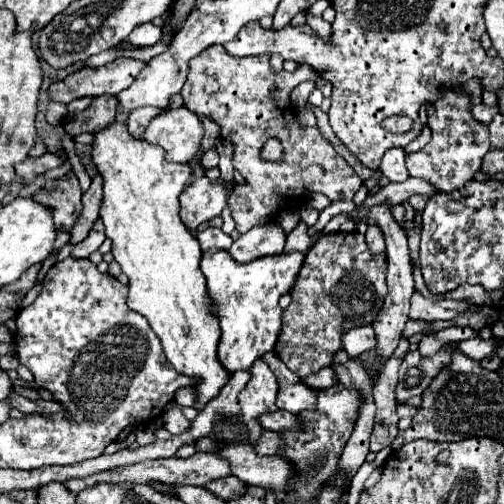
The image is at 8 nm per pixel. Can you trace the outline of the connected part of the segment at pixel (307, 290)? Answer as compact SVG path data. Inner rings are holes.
M357 231L351 233L323 233L317 243L305 253L303 267L297 275L297 281L289 295L293 297L291 305L283 311L283 329L275 345L275 353L281 361L299 377L307 377L317 373L323 367L333 365L333 355L341 349L341 335L353 327L361 327L363 323L373 323L377 311L381 311L381 303L387 295L385 285L385 255L373 255L365 243L365 237Z

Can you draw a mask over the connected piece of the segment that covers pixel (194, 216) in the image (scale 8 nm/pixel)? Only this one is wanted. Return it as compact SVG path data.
M199 177L187 185L181 193L181 221L189 231L197 231L199 225L211 223L225 209L229 195L233 193L235 181L211 181L209 177Z

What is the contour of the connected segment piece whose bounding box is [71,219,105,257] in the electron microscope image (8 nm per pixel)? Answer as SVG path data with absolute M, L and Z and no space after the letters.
M97 219L95 221L95 225L91 227L91 231L89 231L89 235L81 241L81 243L77 243L75 247L73 247L73 257L89 257L93 251L97 251L99 249L99 245L105 241L105 227L101 227L101 219Z

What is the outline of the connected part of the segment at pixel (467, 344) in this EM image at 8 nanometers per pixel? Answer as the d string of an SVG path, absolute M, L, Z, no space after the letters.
M495 337L495 341L493 343L485 343L485 339L467 339L467 341L461 341L459 343L459 351L461 353L465 353L465 355L469 355L471 359L485 359L485 357L489 357L489 355L493 355L495 351L493 351L493 347L497 347L497 343L501 343L501 339L499 337Z

